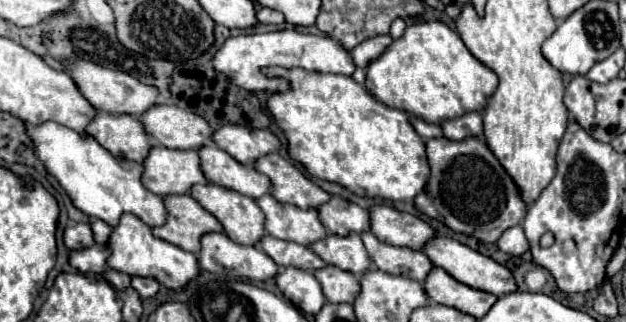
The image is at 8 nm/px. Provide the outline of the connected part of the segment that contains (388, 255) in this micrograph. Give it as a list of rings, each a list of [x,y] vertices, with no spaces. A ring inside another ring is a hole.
[[[370,231],[360,233],[360,239],[362,239],[374,267],[384,273],[402,275],[402,277],[422,283],[432,267],[430,259],[422,251],[386,245],[386,243],[378,241]]]

